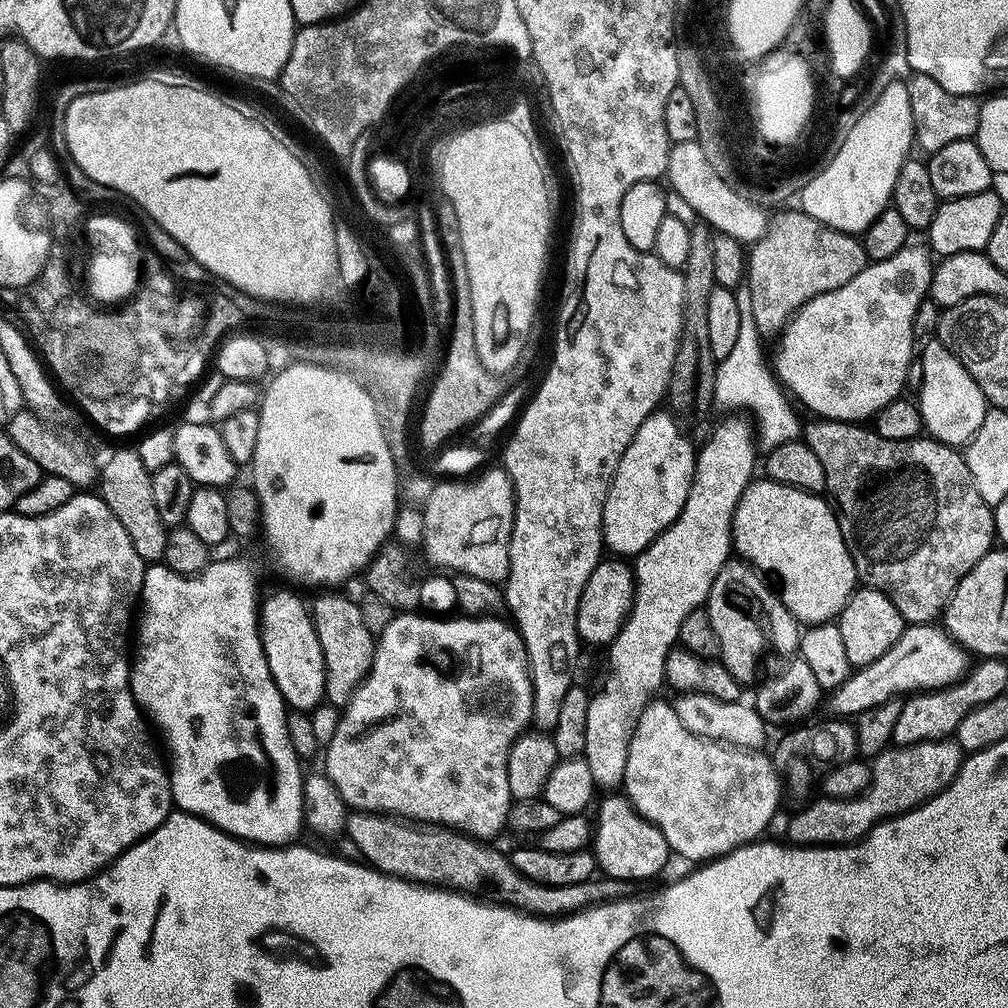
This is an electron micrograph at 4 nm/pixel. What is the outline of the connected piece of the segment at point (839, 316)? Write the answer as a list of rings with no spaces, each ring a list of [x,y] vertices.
[[[912,238],[901,249],[896,256],[889,260],[878,261],[876,263],[868,262],[861,267],[858,274],[854,274],[854,278],[850,278],[850,282],[846,282],[846,286],[838,286],[838,290],[830,290],[826,294],[818,294],[818,298],[814,298],[810,302],[806,302],[796,311],[796,315],[788,322],[787,328],[784,329],[779,337],[780,345],[776,348],[776,364],[774,363],[775,379],[795,399],[800,399],[810,411],[816,412],[817,417],[825,420],[846,420],[849,422],[864,422],[867,418],[875,417],[876,413],[882,411],[886,405],[895,400],[901,399],[904,383],[908,380],[908,371],[914,368],[914,353],[917,351],[916,344],[916,315],[920,312],[920,303],[926,300],[928,296],[928,287],[933,278],[938,275],[940,269],[941,253],[936,251],[935,243],[928,238]]]

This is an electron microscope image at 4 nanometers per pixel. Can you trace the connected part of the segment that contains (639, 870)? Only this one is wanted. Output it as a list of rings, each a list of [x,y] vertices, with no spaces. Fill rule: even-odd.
[[[608,794],[600,804],[600,813],[594,816],[594,839],[590,845],[596,857],[597,869],[615,880],[648,880],[668,864],[670,849],[662,830],[641,816],[627,796]]]

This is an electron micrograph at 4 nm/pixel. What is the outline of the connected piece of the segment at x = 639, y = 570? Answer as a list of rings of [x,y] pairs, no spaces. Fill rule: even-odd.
[[[728,414],[726,418],[713,430],[708,436],[708,441],[704,444],[704,449],[701,447],[696,454],[696,469],[694,470],[694,478],[690,486],[690,494],[686,498],[686,506],[682,506],[682,514],[678,514],[676,521],[670,525],[661,536],[654,538],[654,542],[650,542],[648,548],[641,550],[639,556],[634,560],[634,571],[636,573],[636,593],[632,599],[632,608],[628,611],[628,616],[624,620],[622,630],[612,639],[612,643],[607,645],[606,652],[608,652],[608,673],[604,676],[604,681],[600,684],[600,689],[597,692],[591,693],[591,700],[589,702],[589,713],[586,719],[586,742],[585,748],[582,753],[582,758],[590,766],[590,774],[594,777],[597,789],[600,790],[616,790],[623,785],[624,771],[626,770],[626,754],[630,746],[630,738],[632,737],[632,728],[636,724],[637,718],[644,707],[657,695],[656,692],[665,683],[664,667],[666,666],[666,658],[677,647],[680,631],[682,630],[682,622],[687,618],[691,612],[704,608],[708,602],[708,595],[710,594],[710,586],[714,586],[714,578],[718,578],[718,570],[722,570],[722,566],[728,563],[730,557],[733,555],[734,549],[732,547],[732,519],[734,518],[734,510],[738,506],[738,502],[742,498],[742,494],[747,490],[749,484],[754,479],[754,473],[758,468],[758,455],[757,437],[754,435],[754,424],[751,419],[745,418],[740,414]]]

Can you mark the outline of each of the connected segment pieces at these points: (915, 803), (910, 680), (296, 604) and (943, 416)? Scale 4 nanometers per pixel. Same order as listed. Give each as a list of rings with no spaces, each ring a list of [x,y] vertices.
[[[952,738],[889,746],[871,761],[872,777],[861,796],[849,800],[819,798],[805,803],[799,809],[801,812],[789,818],[787,839],[801,846],[855,844],[857,840],[863,840],[876,824],[891,816],[901,816],[911,808],[919,808],[946,790],[946,786],[954,782],[965,759],[966,754]]]
[[[939,623],[910,624],[904,633],[878,658],[878,662],[870,662],[870,666],[853,671],[840,688],[831,689],[826,700],[833,717],[855,718],[870,706],[878,706],[887,700],[907,697],[917,692],[928,692],[932,688],[945,688],[947,684],[955,684],[963,680],[970,667],[969,653],[957,644]]]
[[[272,592],[265,600],[263,597],[258,615],[266,662],[285,705],[297,712],[311,713],[324,700],[324,659],[309,605],[292,592]]]
[[[929,339],[928,345],[918,352],[918,372],[920,368],[920,423],[923,431],[939,444],[964,446],[974,438],[982,418],[986,418],[990,407],[988,399],[978,390],[978,382],[970,378],[970,370],[946,350],[941,340]]]

